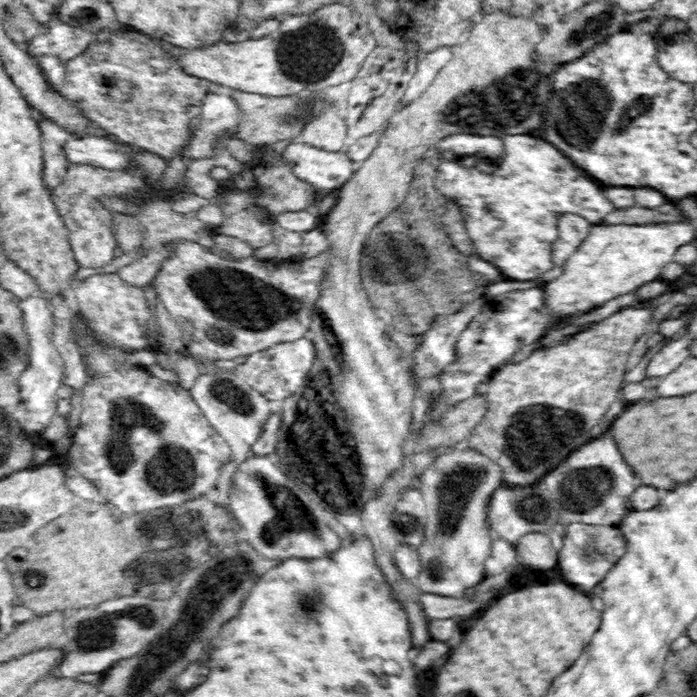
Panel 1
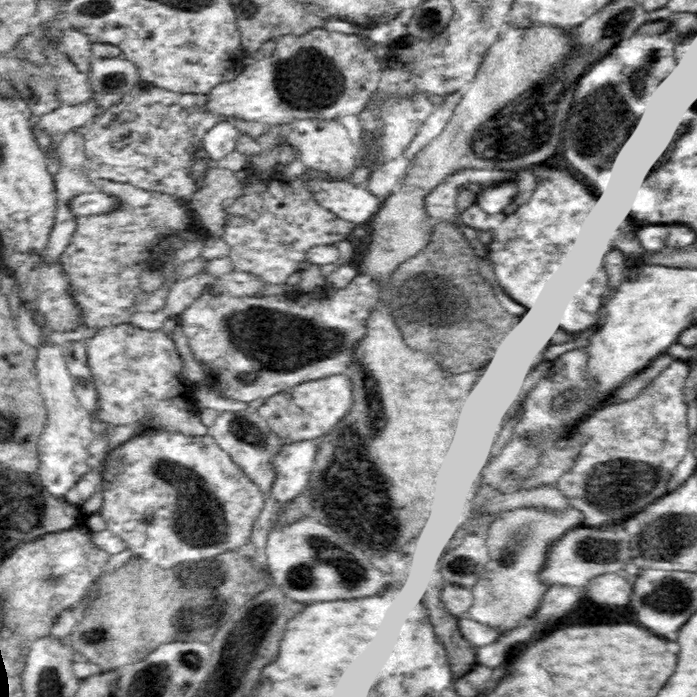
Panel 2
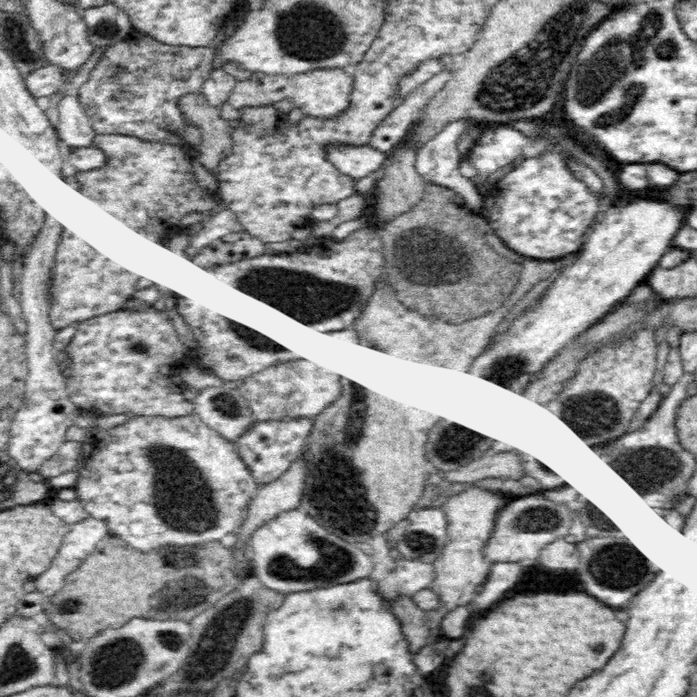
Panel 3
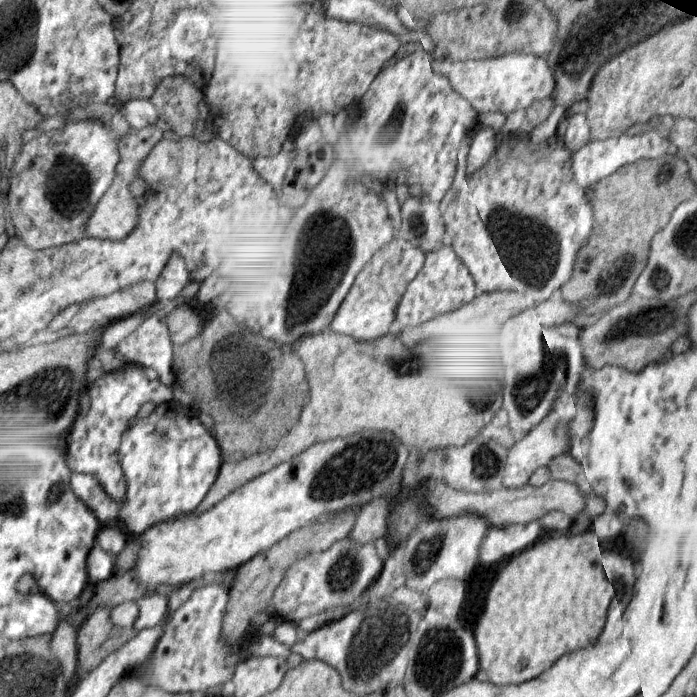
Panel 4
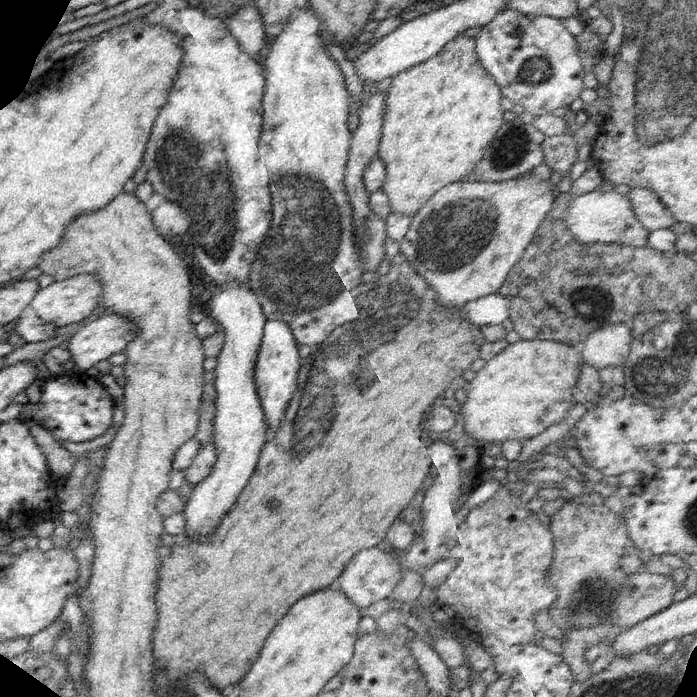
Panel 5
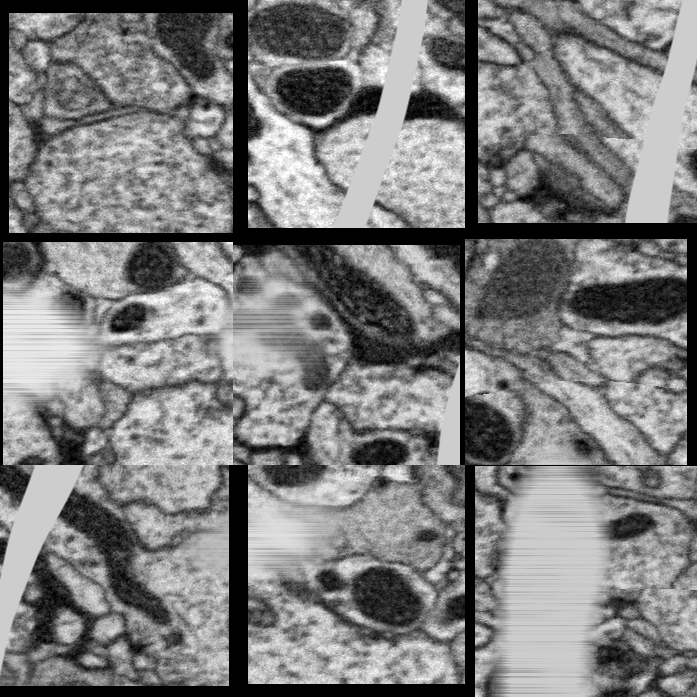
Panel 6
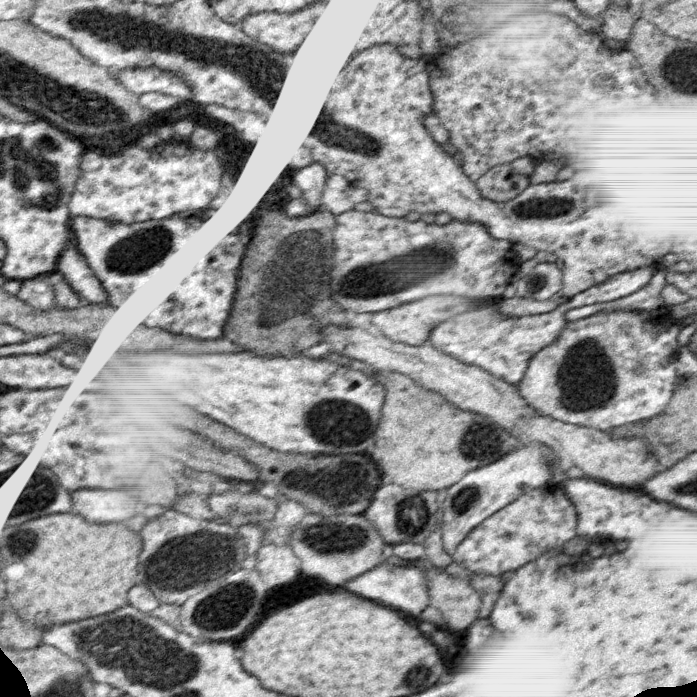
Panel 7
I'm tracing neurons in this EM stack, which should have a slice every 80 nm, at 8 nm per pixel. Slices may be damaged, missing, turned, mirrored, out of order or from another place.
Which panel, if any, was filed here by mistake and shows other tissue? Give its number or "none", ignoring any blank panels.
5

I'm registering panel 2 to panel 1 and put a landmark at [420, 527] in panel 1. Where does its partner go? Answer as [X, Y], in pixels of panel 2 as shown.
[477, 564]

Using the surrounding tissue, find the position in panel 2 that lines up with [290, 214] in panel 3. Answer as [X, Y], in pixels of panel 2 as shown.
[290, 258]

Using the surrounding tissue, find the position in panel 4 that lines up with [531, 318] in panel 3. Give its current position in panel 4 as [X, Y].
[274, 486]

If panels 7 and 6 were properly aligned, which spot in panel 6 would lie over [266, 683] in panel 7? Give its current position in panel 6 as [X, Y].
[332, 177]

